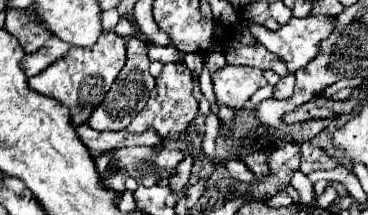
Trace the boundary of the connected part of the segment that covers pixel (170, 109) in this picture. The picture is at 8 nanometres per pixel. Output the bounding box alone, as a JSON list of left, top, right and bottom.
[127,61,199,139]

